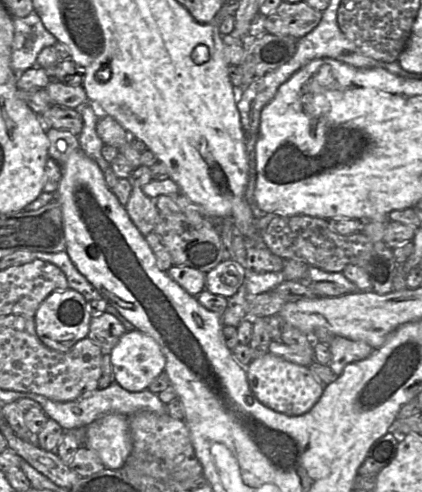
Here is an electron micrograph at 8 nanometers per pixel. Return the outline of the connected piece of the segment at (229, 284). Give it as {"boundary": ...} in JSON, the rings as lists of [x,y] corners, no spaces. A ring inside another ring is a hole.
{"boundary":[[[221,261],[206,274],[205,290],[226,298],[233,296],[246,278],[246,270],[237,261]]]}

